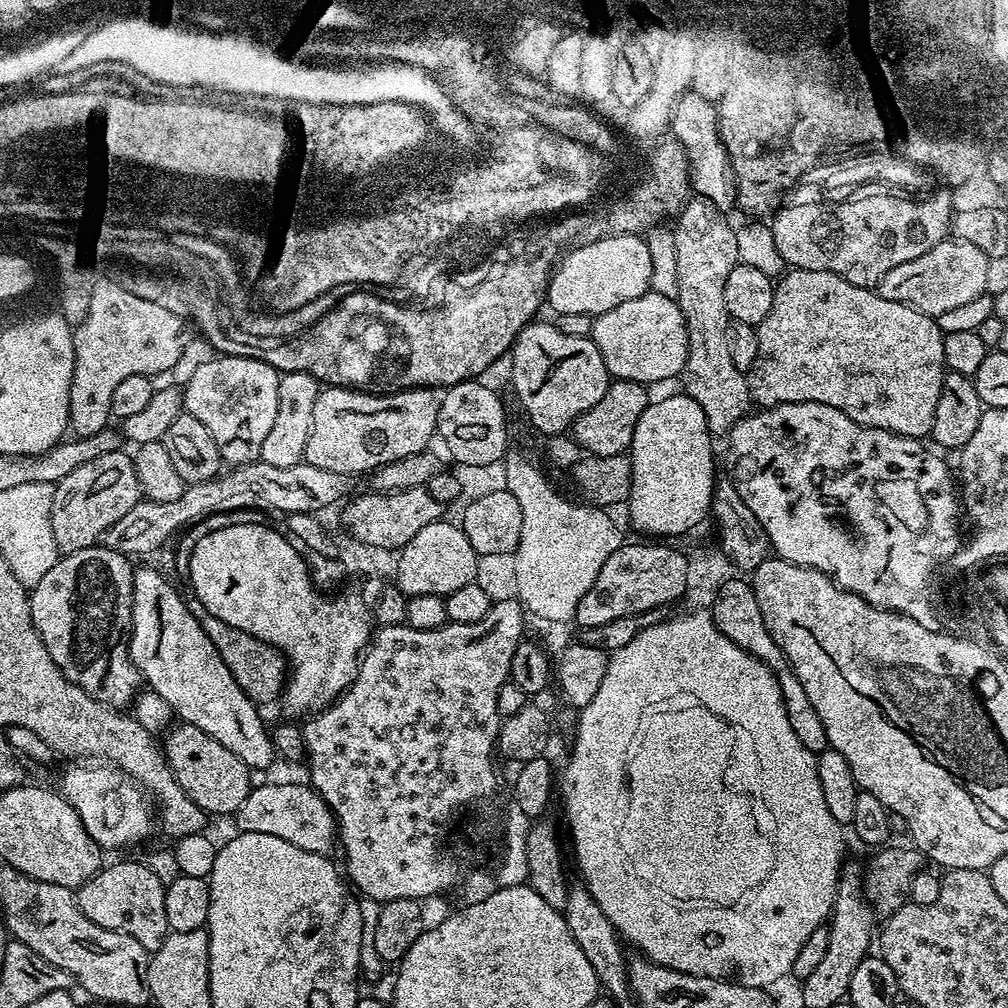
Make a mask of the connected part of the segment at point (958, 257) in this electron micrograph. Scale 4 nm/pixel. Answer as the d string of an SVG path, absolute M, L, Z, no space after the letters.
M946 238L930 250L926 250L926 254L910 262L902 262L902 266L894 266L894 270L890 270L890 274L886 274L880 281L878 291L882 298L909 304L911 308L916 308L920 312L925 312L927 316L935 318L946 314L946 310L966 306L966 302L974 302L974 298L985 295L989 291L988 265L990 265L989 257L978 246L957 238Z

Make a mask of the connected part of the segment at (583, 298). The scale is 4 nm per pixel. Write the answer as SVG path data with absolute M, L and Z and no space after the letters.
M643 235L602 238L601 241L569 251L555 265L552 278L548 282L546 304L556 311L557 317L566 314L586 314L595 318L601 316L606 310L614 310L614 306L622 306L622 302L630 302L630 298L646 295L652 287L651 276L650 250Z

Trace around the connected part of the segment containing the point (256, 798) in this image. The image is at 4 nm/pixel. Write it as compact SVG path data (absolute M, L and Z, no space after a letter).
M267 782L260 787L253 787L252 793L246 798L246 802L242 802L242 806L234 814L237 829L240 832L249 832L250 834L274 834L274 838L282 838L302 850L316 852L320 856L328 856L332 854L332 851L337 851L337 818L328 803L316 793L315 788L307 783L304 784L273 784L273 782Z

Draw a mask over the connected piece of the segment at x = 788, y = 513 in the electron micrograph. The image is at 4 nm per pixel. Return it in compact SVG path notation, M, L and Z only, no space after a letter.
M818 402L805 404L777 404L767 410L756 410L737 422L732 431L727 433L726 440L732 447L732 456L736 459L735 486L741 496L741 502L750 508L769 535L772 551L781 560L789 560L795 564L806 564L824 572L840 588L863 596L876 608L887 608L889 612L902 612L914 618L922 626L933 627L932 592L928 587L932 584L932 568L944 566L962 547L960 540L960 512L962 516L962 500L958 495L958 484L954 472L939 456L941 453L927 452L921 441L915 436L899 436L881 428L867 428L854 422L842 410L834 406L826 406Z

